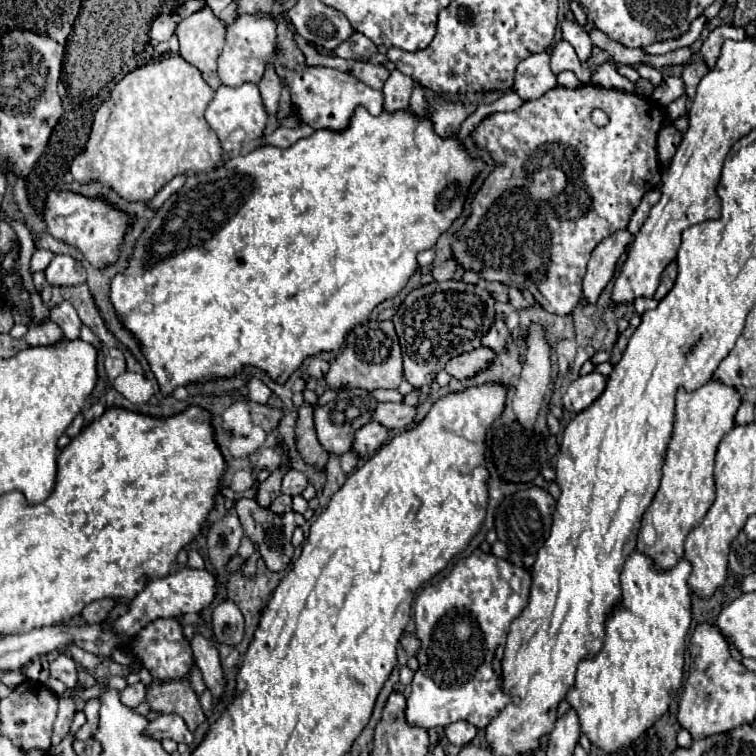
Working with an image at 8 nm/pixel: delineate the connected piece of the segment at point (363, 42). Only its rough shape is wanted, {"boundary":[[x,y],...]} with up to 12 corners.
{"boundary":[[355,31],[335,49],[337,57],[367,61],[377,45]]}

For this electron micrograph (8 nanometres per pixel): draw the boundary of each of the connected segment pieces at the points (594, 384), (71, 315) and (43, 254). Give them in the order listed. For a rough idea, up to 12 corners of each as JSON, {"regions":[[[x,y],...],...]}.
{"regions":[[[593,371],[573,381],[565,395],[567,411],[587,409],[607,385]],[[69,301],[49,309],[65,339],[77,339],[81,319]],[[35,249],[29,269],[43,271],[53,259],[47,249]]]}

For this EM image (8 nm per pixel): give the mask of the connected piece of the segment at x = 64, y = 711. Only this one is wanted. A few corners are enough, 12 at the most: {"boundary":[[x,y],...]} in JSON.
{"boundary":[[71,697],[59,699],[59,713],[53,729],[53,745],[69,733],[75,715]]}

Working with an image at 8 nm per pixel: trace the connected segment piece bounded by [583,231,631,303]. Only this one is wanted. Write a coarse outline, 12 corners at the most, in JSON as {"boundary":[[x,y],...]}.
{"boundary":[[615,231],[591,253],[583,295],[595,303],[613,279],[629,231]]}

